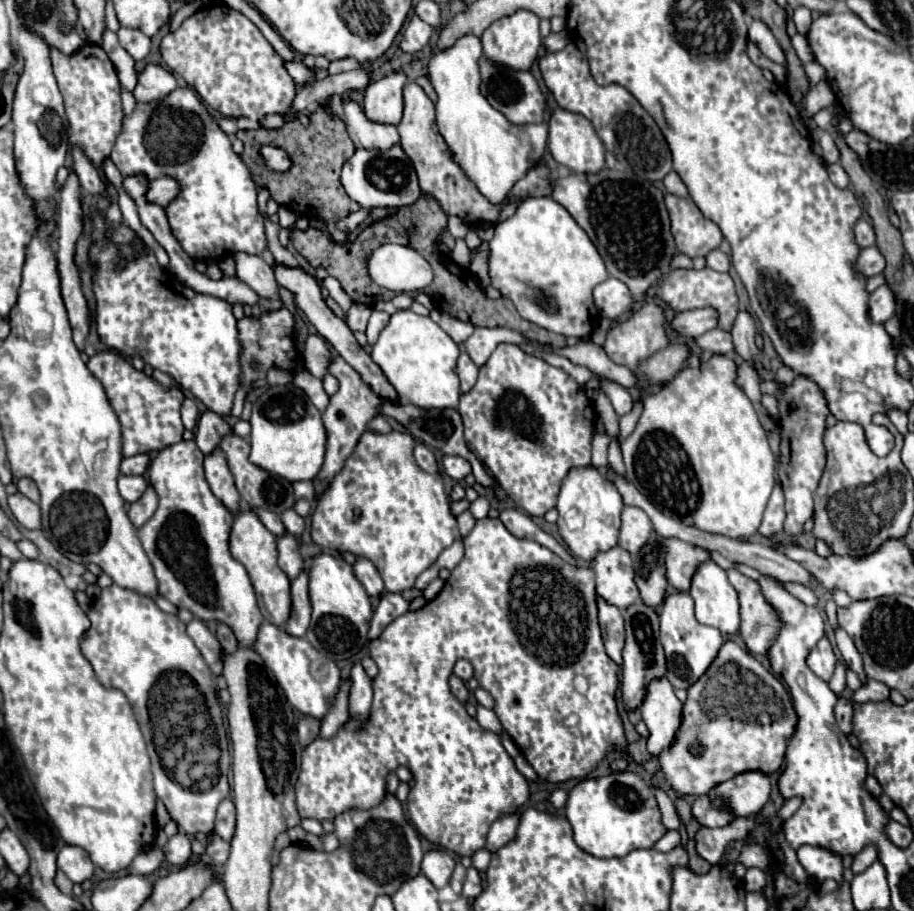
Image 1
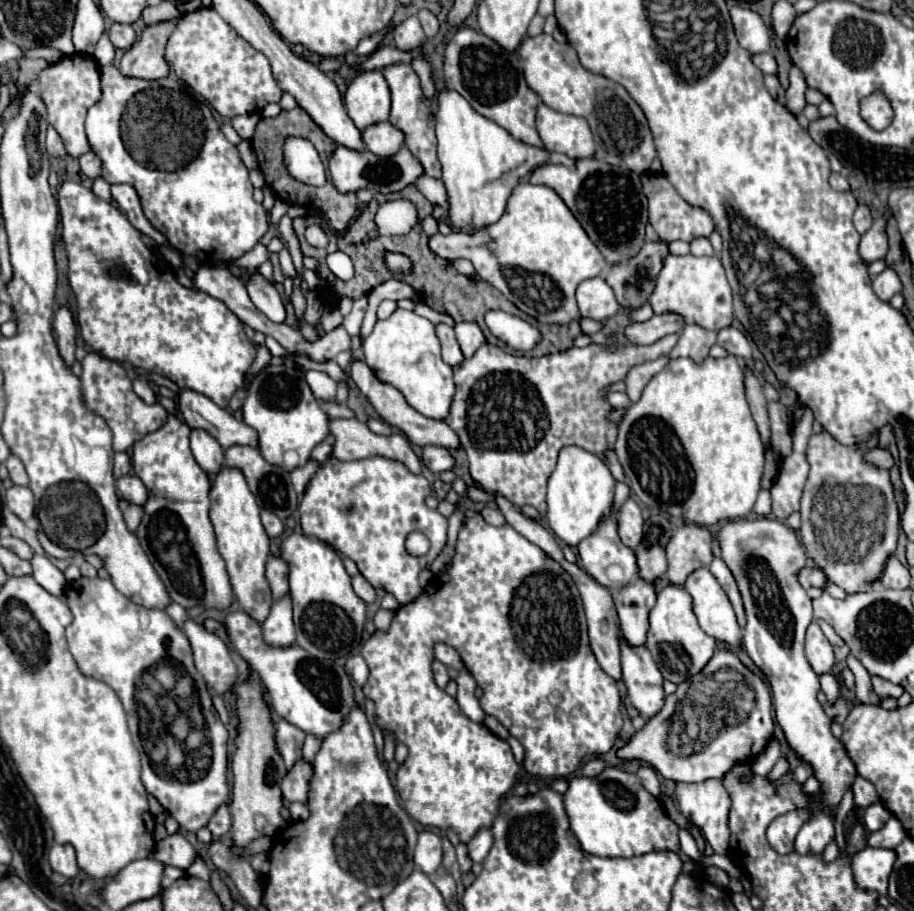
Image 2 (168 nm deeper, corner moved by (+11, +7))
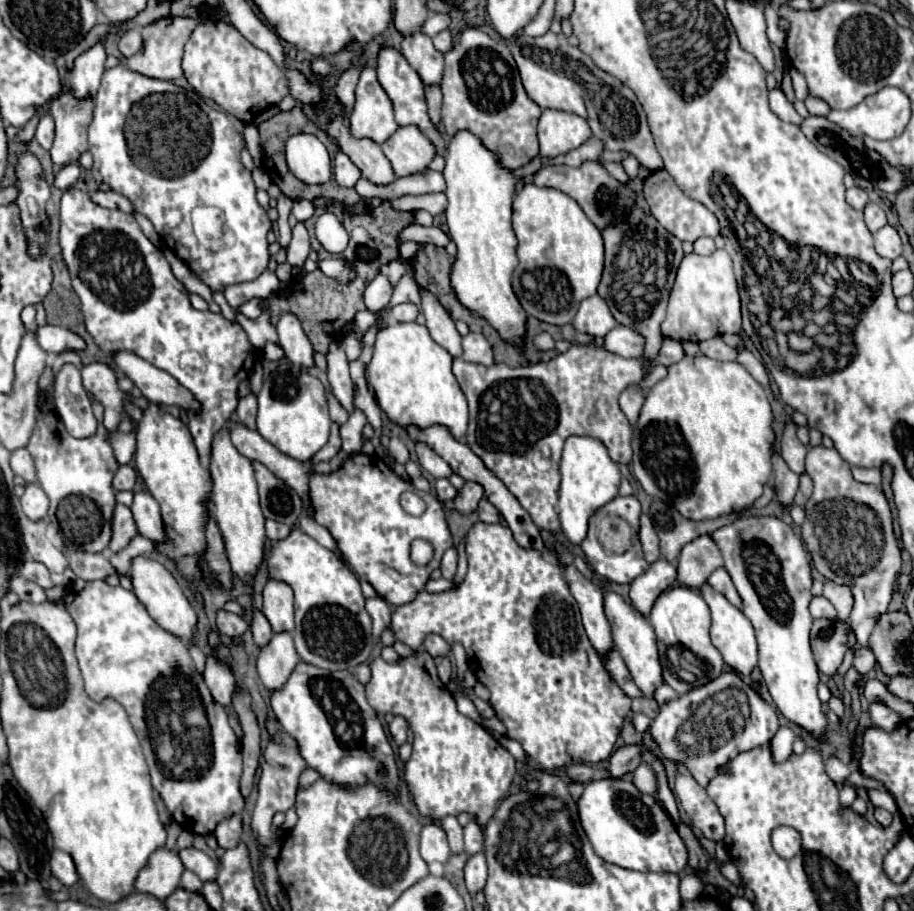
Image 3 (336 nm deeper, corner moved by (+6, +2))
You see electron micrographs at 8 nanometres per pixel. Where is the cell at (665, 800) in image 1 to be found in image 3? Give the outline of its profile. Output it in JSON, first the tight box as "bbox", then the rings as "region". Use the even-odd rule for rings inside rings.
{"bbox":[633,766,655,794],"region":[[[637,766],[633,772],[633,784],[643,794],[655,794],[655,772],[649,766]]]}

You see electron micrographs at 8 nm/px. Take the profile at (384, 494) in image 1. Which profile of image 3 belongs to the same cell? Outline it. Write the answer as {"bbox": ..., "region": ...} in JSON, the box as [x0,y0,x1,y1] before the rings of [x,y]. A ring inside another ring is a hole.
{"bbox":[309,452,453,606],"region":[[[363,452],[351,454],[339,470],[331,474],[313,474],[309,486],[315,520],[337,540],[345,562],[355,576],[369,582],[375,592],[393,606],[411,602],[415,594],[425,588],[429,574],[439,568],[443,552],[453,546],[443,504],[437,496],[415,490],[411,482],[399,478],[379,456],[367,456]],[[407,490],[415,492],[427,504],[421,516],[411,516],[401,508],[399,496]],[[417,538],[427,540],[433,546],[433,560],[427,566],[417,566],[411,560],[411,542]]]}

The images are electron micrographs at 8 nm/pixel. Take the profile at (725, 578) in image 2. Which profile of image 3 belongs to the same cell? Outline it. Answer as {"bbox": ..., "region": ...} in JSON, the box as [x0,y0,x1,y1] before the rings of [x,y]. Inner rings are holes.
{"bbox":[707,568,741,608],"region":[[[725,568],[715,570],[715,572],[709,576],[707,584],[713,586],[717,592],[721,592],[733,606],[741,608],[741,598],[739,598],[739,594],[737,594],[737,590],[735,590],[735,586],[733,586],[733,582],[731,582],[731,576],[727,574]]]}

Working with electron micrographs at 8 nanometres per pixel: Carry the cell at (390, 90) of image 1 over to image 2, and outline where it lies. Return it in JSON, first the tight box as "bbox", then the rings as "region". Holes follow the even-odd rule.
{"bbox":[346,71,390,131],"region":[[[382,71],[358,73],[346,91],[346,111],[354,125],[362,131],[368,125],[388,121],[390,89]]]}

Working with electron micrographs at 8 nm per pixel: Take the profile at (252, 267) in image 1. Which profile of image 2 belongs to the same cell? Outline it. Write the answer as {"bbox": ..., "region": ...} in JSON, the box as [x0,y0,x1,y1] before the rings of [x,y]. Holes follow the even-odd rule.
{"bbox":[242,271,286,323],"region":[[[254,271],[248,277],[248,281],[242,281],[242,283],[244,283],[244,287],[246,287],[246,291],[248,291],[248,295],[258,311],[262,311],[274,323],[284,321],[284,317],[286,317],[284,303],[282,303],[282,297],[278,295],[272,281],[268,281],[264,275]]]}

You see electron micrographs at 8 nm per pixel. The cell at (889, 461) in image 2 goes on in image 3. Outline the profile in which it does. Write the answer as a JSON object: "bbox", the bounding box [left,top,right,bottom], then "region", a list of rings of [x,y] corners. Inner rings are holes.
{"bbox":[851,468,881,486],"region":[[[851,468],[853,478],[861,484],[873,484],[873,486],[881,486],[881,470],[879,468]]]}

